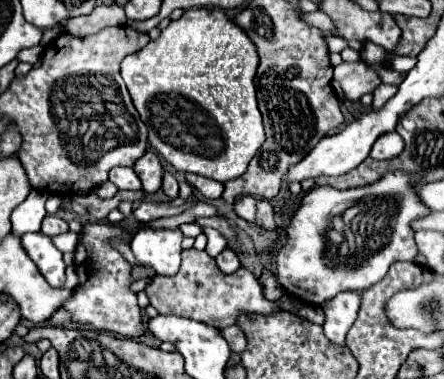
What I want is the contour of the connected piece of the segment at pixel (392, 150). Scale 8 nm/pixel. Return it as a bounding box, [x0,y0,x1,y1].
[371,131,403,159]

